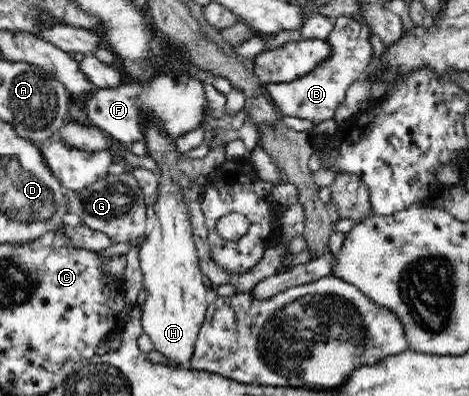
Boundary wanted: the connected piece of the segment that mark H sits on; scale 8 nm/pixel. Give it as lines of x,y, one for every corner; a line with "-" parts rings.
150,122
146,133
146,152
160,167
157,185
157,199
151,207
151,232
139,246
139,263
144,276
146,300
141,308
143,333
152,340
156,351
169,359
172,366
190,366
195,341
205,320
210,302
204,277
200,271
198,251
192,236
192,224
187,203
198,189
192,186
194,180
211,175
226,161
224,143
209,151
206,158
185,158
158,122

